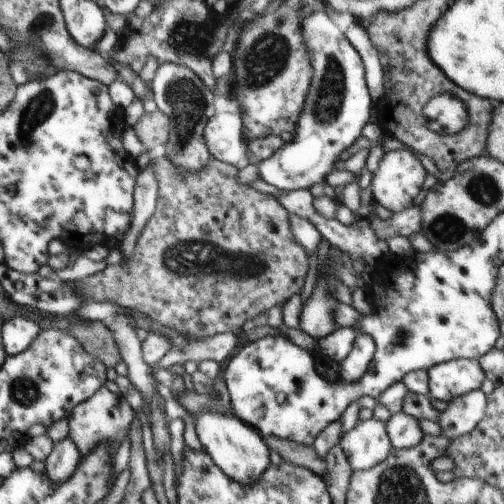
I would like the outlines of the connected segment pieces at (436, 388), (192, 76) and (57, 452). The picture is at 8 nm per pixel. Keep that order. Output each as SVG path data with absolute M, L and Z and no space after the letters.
M456 359L429 368L430 397L452 402L467 392L480 389L486 374L476 359Z
M172 62L162 63L156 70L156 74L150 82L157 107L171 121L171 135L173 141L167 147L166 157L174 163L174 166L190 172L200 172L204 164L210 162L212 157L206 140L204 140L204 127L214 114L214 94L210 88L200 80L200 76L192 72L188 66L174 64Z
M66 437L64 440L54 442L52 452L48 454L45 462L48 480L52 480L54 484L64 484L74 474L80 459L78 448L70 438Z

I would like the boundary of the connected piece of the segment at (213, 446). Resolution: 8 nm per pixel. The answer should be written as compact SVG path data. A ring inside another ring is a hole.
M214 408L195 416L194 422L203 450L228 478L236 480L242 486L252 486L256 484L256 480L260 480L260 476L264 476L264 472L271 465L270 450L253 427L244 424L232 414L221 413Z

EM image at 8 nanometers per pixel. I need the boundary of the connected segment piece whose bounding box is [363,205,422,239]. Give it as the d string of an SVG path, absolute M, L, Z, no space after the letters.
M412 205L408 210L392 213L390 220L382 220L378 215L369 216L367 212L363 218L370 222L370 228L378 238L392 238L395 236L410 236L422 230L422 212L420 206Z

